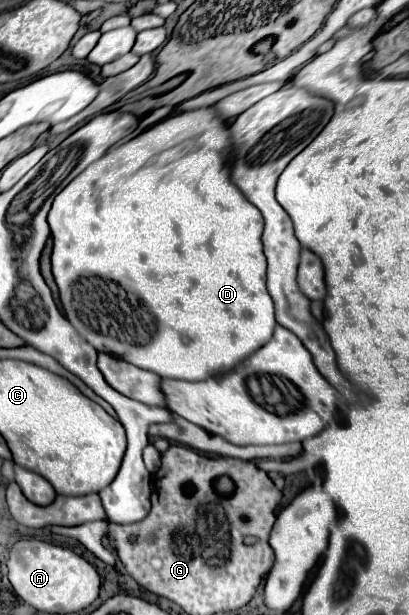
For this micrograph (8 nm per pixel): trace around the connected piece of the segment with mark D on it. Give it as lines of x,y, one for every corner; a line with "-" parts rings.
200,107
200,109
190,109
182,111
176,115
170,115
168,119
162,119
160,123
152,125
150,129
142,131
134,139
116,145
108,149
96,163
86,167
78,177
74,177
54,199
52,209
48,213
48,223
54,239
54,249
52,249
52,273
60,291
60,301
64,307
64,313
68,321
74,327
80,327
84,331
84,319
78,317
78,311
72,307
72,285
80,277
102,277
102,279
112,279
124,287
124,291
132,291
132,295
140,295
144,303
148,303
148,309
158,319
158,335
152,339
148,345
140,347
124,347
124,351
116,351
116,357
140,367
148,369
160,377
170,377
170,379
186,379
186,381
200,381
210,377
210,373
216,371
230,371
234,369
240,361
244,361
248,355
258,351
268,339
272,337
272,331
276,327
276,317
274,317
274,303
270,299
270,293
266,289
266,259
262,253
262,227
264,219
260,219
260,211
244,199
242,191
230,181
230,165
228,165
228,149
230,149
230,131
226,121
218,115
214,107

